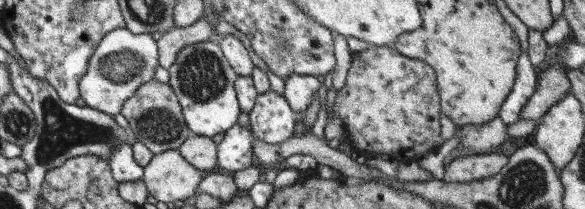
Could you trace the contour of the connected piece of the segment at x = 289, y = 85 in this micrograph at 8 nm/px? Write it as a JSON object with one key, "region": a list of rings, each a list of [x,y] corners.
{"region":[[[292,73],[285,78],[286,89],[283,96],[296,114],[306,112],[320,84],[318,77]]]}

